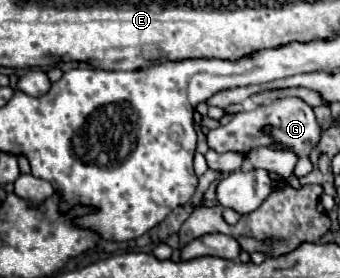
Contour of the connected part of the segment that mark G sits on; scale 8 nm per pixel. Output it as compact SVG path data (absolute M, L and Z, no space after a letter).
M283 97L283 99L275 99L275 101L267 101L261 107L253 109L253 111L245 111L245 113L237 113L233 119L229 119L227 123L223 123L221 127L209 131L207 135L207 143L213 151L217 153L249 153L257 147L269 147L269 149L285 149L291 151L299 157L297 165L295 165L295 175L307 175L311 171L311 163L309 163L309 153L311 149L317 145L319 141L319 133L321 127L313 115L313 109L297 99L297 97Z

